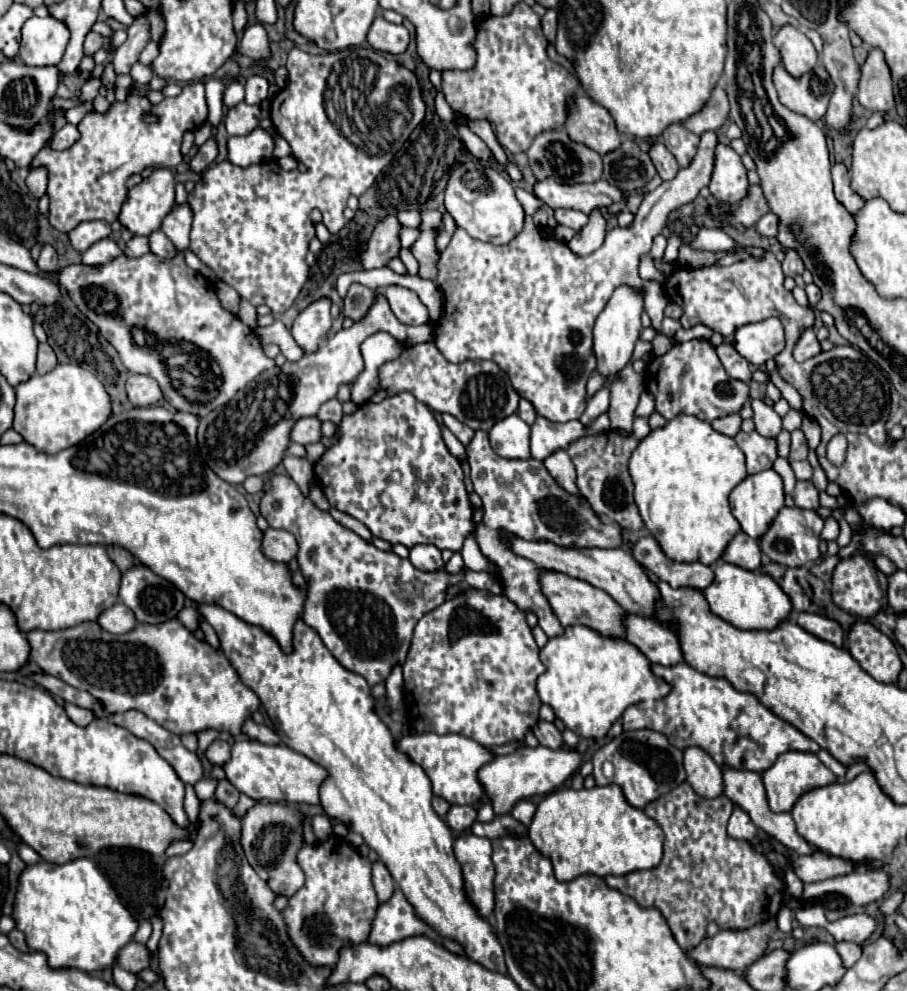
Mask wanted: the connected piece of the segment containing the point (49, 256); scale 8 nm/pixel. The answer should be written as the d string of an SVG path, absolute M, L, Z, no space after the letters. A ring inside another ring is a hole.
M46 245L42 249L42 253L40 253L40 257L38 257L36 263L38 263L38 269L42 273L54 273L58 269L58 265L56 265L56 251L48 249L48 245Z

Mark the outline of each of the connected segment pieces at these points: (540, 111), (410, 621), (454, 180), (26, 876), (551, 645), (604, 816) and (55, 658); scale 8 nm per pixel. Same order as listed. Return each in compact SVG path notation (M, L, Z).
M524 1L516 3L514 9L504 17L488 15L480 19L474 41L474 49L478 55L476 65L468 71L442 71L442 93L448 105L462 119L486 119L490 125L494 125L498 131L498 143L510 153L526 151L532 143L532 137L536 137L542 131L562 129L566 121L566 101L574 97L574 93L578 91L578 81L562 65L554 63L548 57L546 45L548 41L542 35L540 17Z
M272 475L264 497L260 499L260 513L270 527L290 531L298 541L298 563L304 579L308 581L308 599L304 605L304 623L314 627L322 637L328 651L348 669L362 675L370 687L384 683L396 665L404 665L410 651L414 627L422 615L436 609L446 601L446 585L458 585L466 573L462 569L450 575L446 569L420 571L408 559L398 557L394 551L382 551L370 541L356 537L350 529L344 529L332 519L328 511L320 511L288 475Z
M464 163L456 173L452 173L446 197L444 197L446 209L456 219L456 225L466 229L474 239L488 241L494 245L506 245L510 243L524 227L524 209L518 203L514 195L514 187L508 177L500 175L492 167L484 167L482 163Z
M80 857L64 865L54 865L48 861L28 865L20 875L14 919L18 923L18 929L26 935L28 947L44 953L52 969L80 969L86 973L112 969L116 965L120 949L126 947L138 931L138 921L134 915L120 901L108 879L88 857Z
M584 625L566 627L562 635L550 637L548 643L540 649L540 661L546 665L546 671L538 677L538 685L536 685L542 703L548 703L554 709L556 717L562 719L570 731L574 731L584 739L606 737L612 723L618 721L630 705L646 699L662 699L672 689L664 679L652 673L648 657L636 645L620 637L606 637Z
M618 785L592 789L560 789L550 793L536 809L528 837L546 857L552 859L558 881L572 881L580 875L628 875L640 869L654 869L662 861L664 831L656 819L632 807Z
M168 619L158 625L138 623L130 633L124 633L120 637L100 631L98 623L80 623L62 631L36 629L30 631L26 639L30 643L30 659L44 673L56 675L64 683L88 691L96 701L100 701L106 715L136 709L176 735L216 729L228 731L232 737L236 737L242 733L244 721L252 717L252 713L260 707L260 699L240 681L224 651L196 639L178 619Z

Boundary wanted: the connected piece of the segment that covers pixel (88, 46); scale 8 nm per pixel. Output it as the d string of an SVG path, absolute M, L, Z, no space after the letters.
M90 31L88 35L86 35L86 41L84 41L84 55L88 55L88 57L92 57L96 51L100 51L100 49L106 49L108 47L108 37L104 37L104 35L100 35L100 33L94 33L94 31Z

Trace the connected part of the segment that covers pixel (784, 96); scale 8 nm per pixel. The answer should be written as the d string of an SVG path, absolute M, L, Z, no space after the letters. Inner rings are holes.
M776 65L772 81L780 103L790 111L806 115L812 121L818 121L826 115L830 99L830 77L822 65L818 75L806 73L798 79L794 79L782 65Z

